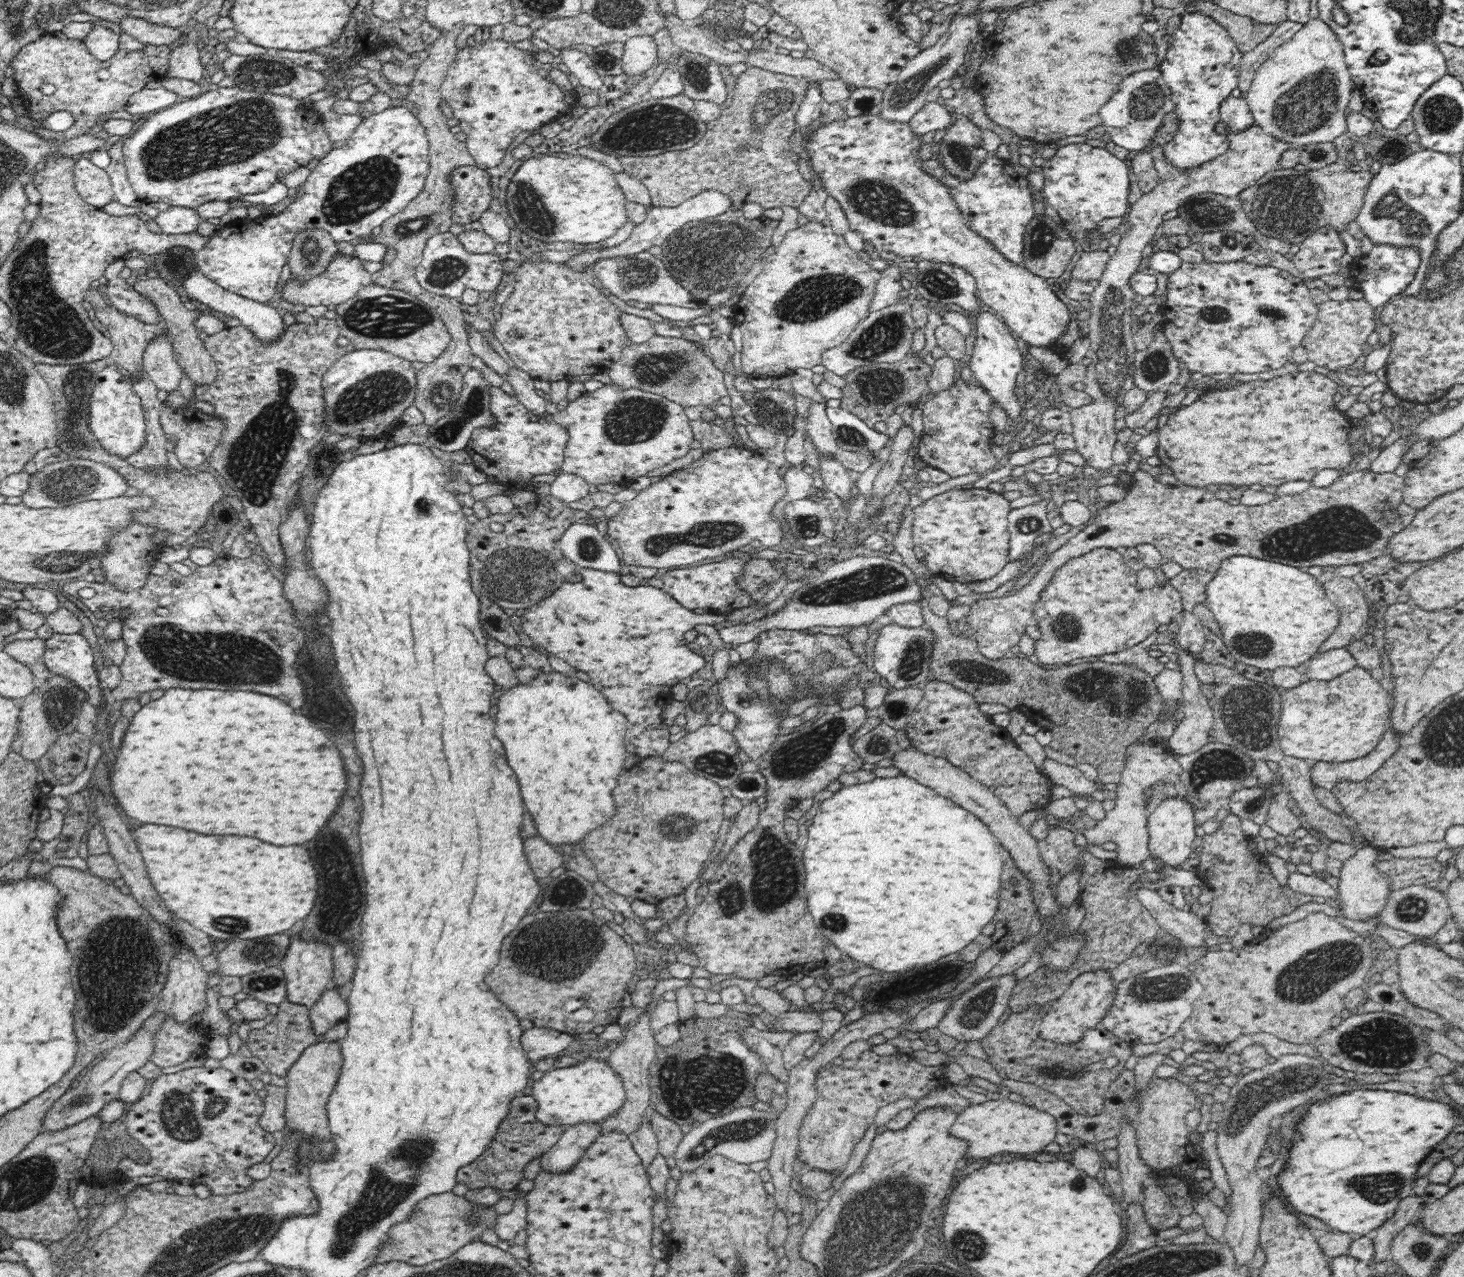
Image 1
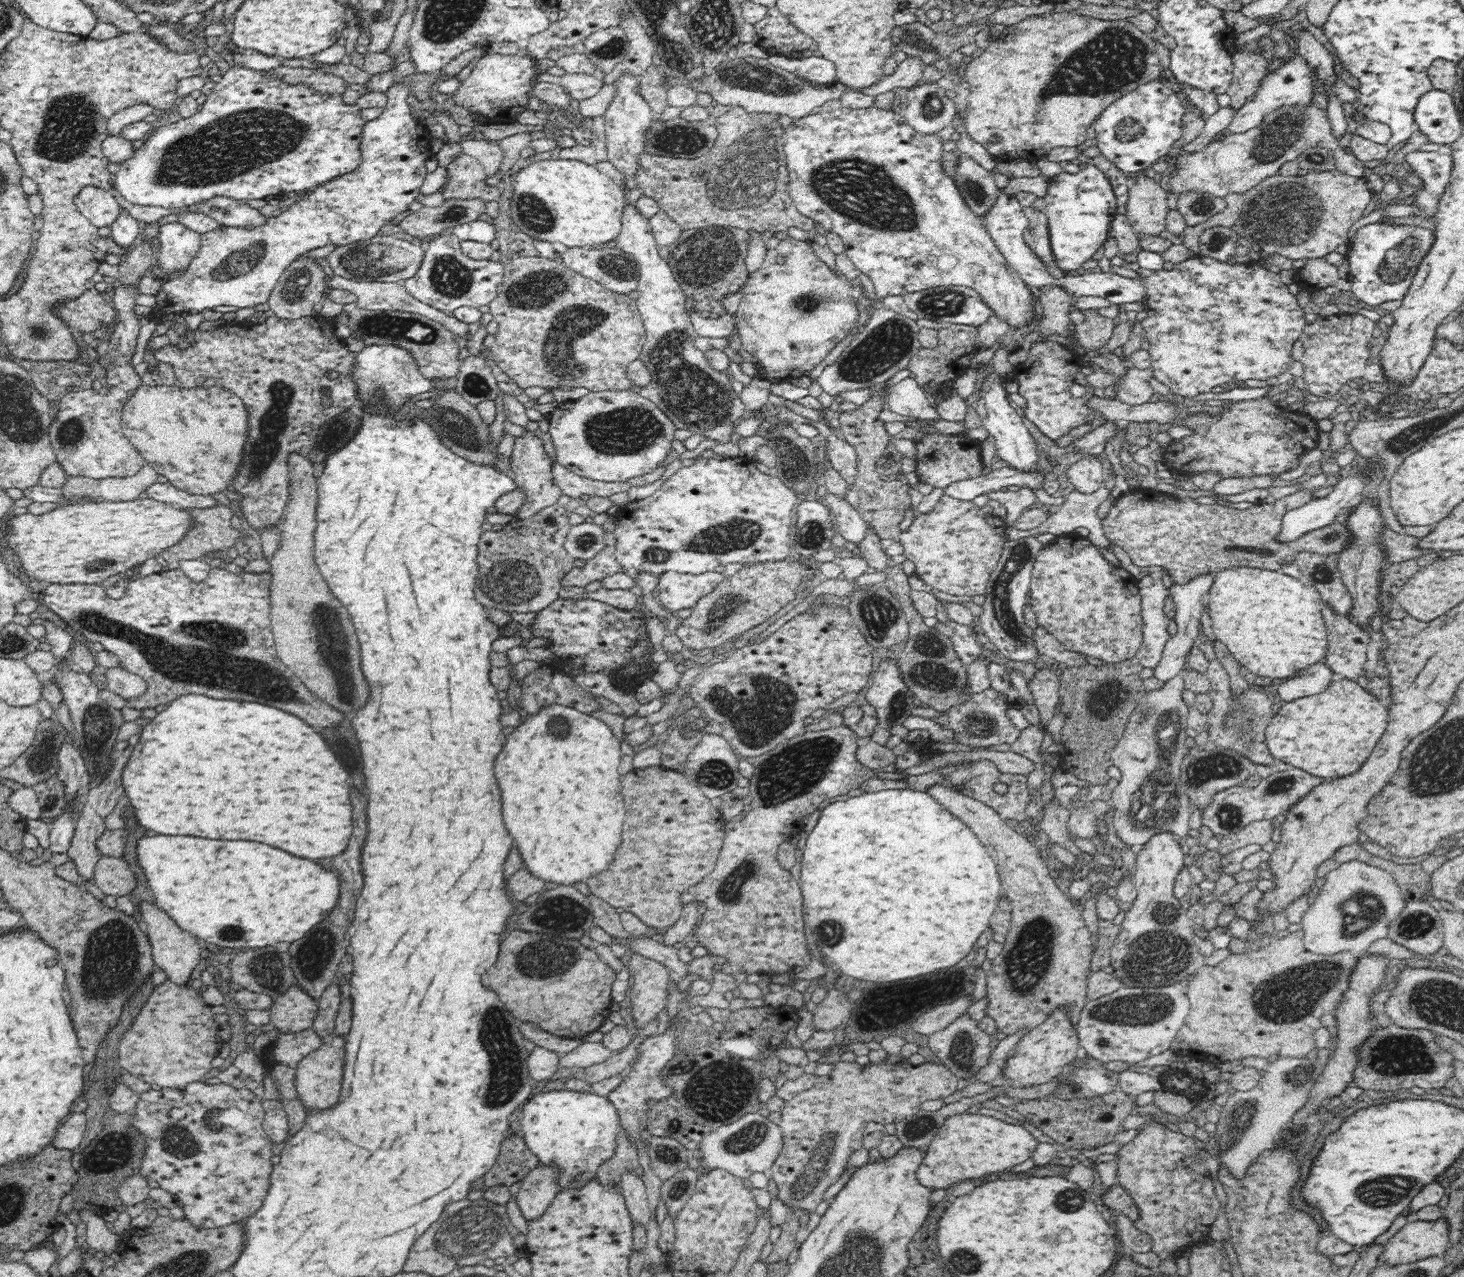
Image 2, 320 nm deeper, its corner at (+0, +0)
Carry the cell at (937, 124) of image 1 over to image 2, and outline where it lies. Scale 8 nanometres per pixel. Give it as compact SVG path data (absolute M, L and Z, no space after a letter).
M925 81L907 89L907 93L900 103L905 121L922 134L936 134L944 126L952 122L952 116L957 110L944 110L937 107L939 100L944 98L945 90L935 81Z

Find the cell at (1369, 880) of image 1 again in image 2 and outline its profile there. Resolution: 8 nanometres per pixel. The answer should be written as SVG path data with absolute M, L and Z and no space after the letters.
M1358 860L1340 864L1336 870L1328 872L1319 891L1300 922L1304 933L1302 942L1306 950L1314 954L1349 952L1358 957L1367 953L1375 940L1388 937L1390 922L1404 911L1408 902L1388 872Z

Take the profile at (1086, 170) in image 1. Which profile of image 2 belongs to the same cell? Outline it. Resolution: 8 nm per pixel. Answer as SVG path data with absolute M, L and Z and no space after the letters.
M1077 159L1073 163L1081 166L1080 172L1069 174L1062 171L1053 176L1043 196L1047 202L1044 214L1054 257L1052 264L1065 273L1080 268L1094 256L1109 237L1111 222L1118 214L1116 197L1106 175L1092 164L1081 164Z

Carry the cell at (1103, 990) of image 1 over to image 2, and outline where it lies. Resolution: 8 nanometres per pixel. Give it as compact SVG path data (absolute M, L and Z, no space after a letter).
M1062 1007L1056 1009L1048 1018L1036 1028L1030 1029L1016 1044L1014 1056L1006 1062L1004 1076L1008 1078L1008 1084L1014 1088L1024 1088L1032 1084L1044 1084L1052 1078L1062 1074L1066 1063L1075 1056L1075 1051L1080 1048L1078 1033L1072 1026L1066 1011Z

